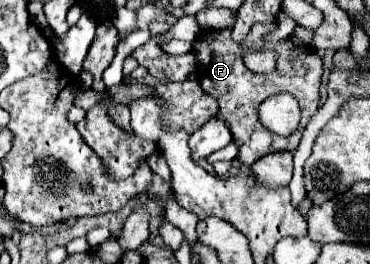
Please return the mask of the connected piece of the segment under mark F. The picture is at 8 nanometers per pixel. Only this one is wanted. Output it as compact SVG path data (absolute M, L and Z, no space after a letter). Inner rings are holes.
M254 25L252 31L248 33L248 37L242 43L234 43L230 37L230 29L224 31L206 31L198 37L196 41L196 57L198 57L198 81L202 85L202 89L206 93L210 93L216 101L218 101L218 115L220 119L224 119L230 125L230 131L234 133L234 141L238 143L238 161L244 165L252 165L254 161L258 161L260 157L264 157L266 153L272 151L294 151L300 143L302 131L308 123L308 119L316 113L318 109L318 87L320 87L320 75L322 75L322 61L316 55L316 51L312 49L302 49L300 55L294 57L286 57L290 45L288 41L280 41L272 47L272 51L276 53L276 69L270 73L254 73L244 65L244 53L246 51L264 51L260 49L262 45L262 37L266 33L270 33L274 29L274 25ZM272 93L292 93L298 101L300 101L300 109L302 109L302 121L298 125L298 129L290 135L290 137L276 137L274 133L270 133L268 129L262 127L262 123L258 121L258 105Z

